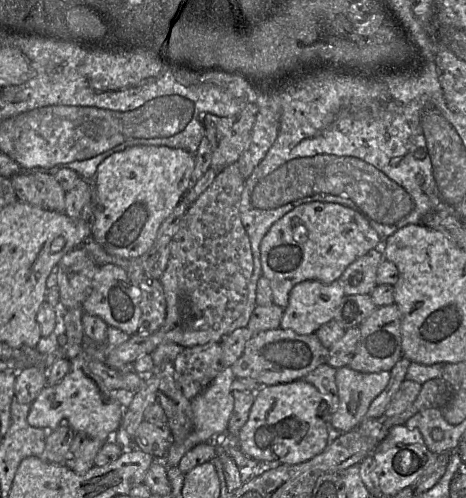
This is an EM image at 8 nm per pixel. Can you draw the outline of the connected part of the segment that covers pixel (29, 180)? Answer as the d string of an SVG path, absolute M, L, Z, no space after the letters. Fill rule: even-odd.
M49 172L15 174L11 178L18 200L39 208L65 213L65 194L55 176Z

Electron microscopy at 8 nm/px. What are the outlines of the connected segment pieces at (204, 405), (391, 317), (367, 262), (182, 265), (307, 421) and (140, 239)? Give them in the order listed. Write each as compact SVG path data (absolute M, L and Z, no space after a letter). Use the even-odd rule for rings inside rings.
M231 367L223 368L218 376L191 401L193 431L183 442L175 442L165 456L168 466L178 466L182 457L200 443L212 442L216 436L226 433L234 409L232 384L236 379Z
M395 303L377 307L360 324L360 339L348 366L362 373L390 371L403 356L401 314Z
M379 248L369 250L351 263L340 277L345 294L370 294L378 285L377 271L383 259Z
M237 162L230 164L218 172L210 186L187 209L171 238L168 264L159 279L167 303L163 325L151 334L134 334L117 347L106 347L106 344L98 344L84 336L84 352L90 360L98 360L108 367L117 369L126 364L134 364L140 356L150 354L162 343L174 342L184 347L192 347L208 342L222 342L229 333L230 325L244 312L248 284L254 267L250 239L242 225L239 212L244 184L245 179Z
M305 381L263 386L255 393L254 403L238 435L240 450L256 461L300 464L322 453L328 445L328 431L323 416L328 403L320 391Z
M136 145L115 152L98 166L92 181L96 190L91 236L106 252L126 259L146 253L161 223L192 187L195 156L168 146Z

